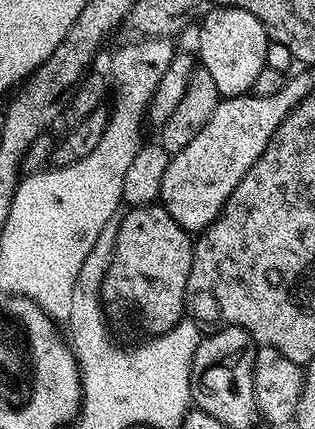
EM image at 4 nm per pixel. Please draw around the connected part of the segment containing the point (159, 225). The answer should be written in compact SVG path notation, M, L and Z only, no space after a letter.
M152 203L130 208L122 219L118 238L115 239L113 258L106 267L101 283L100 302L107 310L108 320L129 333L142 333L141 337L145 339L163 336L171 331L187 313L185 292L187 275L191 275L194 244L194 238L183 227L179 227L175 219L171 219L164 205Z

